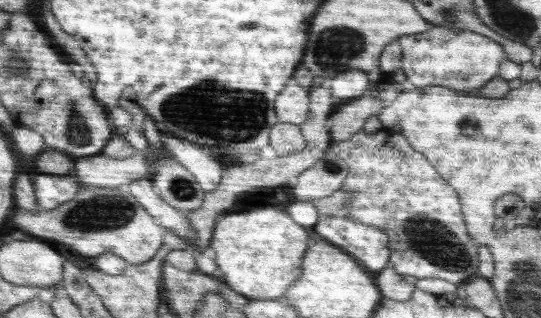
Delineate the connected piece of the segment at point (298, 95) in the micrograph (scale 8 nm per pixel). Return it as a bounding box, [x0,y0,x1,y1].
[275,82,311,126]

